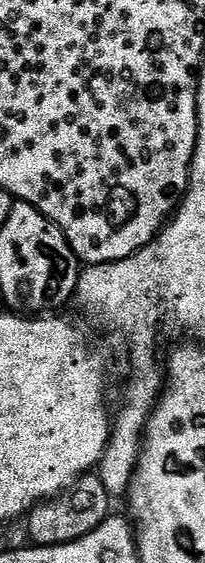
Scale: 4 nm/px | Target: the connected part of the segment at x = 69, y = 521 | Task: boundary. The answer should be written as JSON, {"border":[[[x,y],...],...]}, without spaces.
{"border":[[[88,473],[73,484],[73,486],[64,491],[62,495],[56,495],[54,499],[45,499],[31,508],[26,516],[27,535],[32,544],[36,547],[56,547],[77,541],[97,525],[101,525],[112,514],[113,496],[101,485],[98,474]]]}

